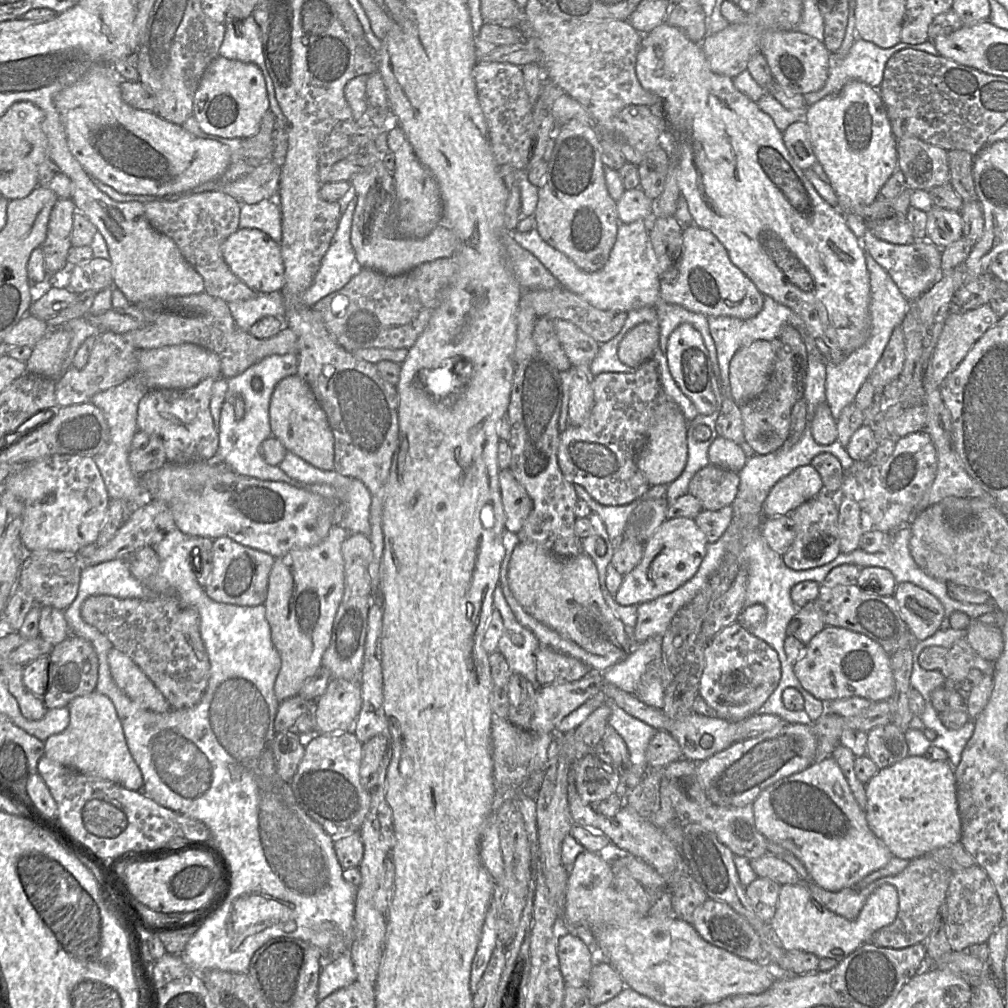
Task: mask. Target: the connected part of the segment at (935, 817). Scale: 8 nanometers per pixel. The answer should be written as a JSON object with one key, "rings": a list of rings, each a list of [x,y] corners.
{"rings":[[[907,756],[901,761],[895,763],[892,766],[880,769],[876,775],[874,775],[870,781],[866,784],[866,819],[870,829],[890,850],[892,855],[896,858],[905,860],[914,860],[923,856],[929,856],[931,852],[936,849],[961,842],[962,838],[962,821],[960,817],[960,811],[958,806],[957,784],[955,778],[955,769],[950,765],[948,761],[932,761],[926,759],[925,756]]]}

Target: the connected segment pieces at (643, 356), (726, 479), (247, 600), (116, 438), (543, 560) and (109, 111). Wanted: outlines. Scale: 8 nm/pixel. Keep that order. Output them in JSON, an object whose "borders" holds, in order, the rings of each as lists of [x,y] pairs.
{"borders":[[[[644,322],[632,328],[618,346],[618,357],[627,366],[636,368],[650,359],[659,347],[659,324]]],[[[709,463],[694,474],[688,493],[700,501],[703,510],[719,510],[732,504],[739,483],[737,472]]],[[[228,536],[213,539],[212,574],[204,590],[208,597],[217,603],[240,606],[263,604],[268,581],[275,557],[259,549],[236,542]]],[[[135,374],[121,384],[95,394],[90,403],[97,406],[104,414],[109,427],[109,438],[93,459],[105,482],[110,499],[122,499],[138,507],[148,503],[151,498],[128,462],[128,452],[134,435],[138,432],[137,408],[139,401],[146,393],[145,383]]],[[[536,542],[519,543],[508,563],[507,580],[513,596],[528,615],[581,648],[597,654],[624,652],[623,659],[631,651],[626,625],[607,605],[601,591],[596,566],[586,553],[582,552],[573,558],[561,558]]],[[[99,63],[92,66],[79,81],[60,91],[54,97],[54,105],[64,126],[68,147],[76,160],[94,180],[98,180],[123,194],[160,196],[189,191],[225,173],[232,161],[232,152],[228,146],[214,140],[196,137],[187,132],[182,126],[171,123],[154,112],[143,111],[129,106],[121,96],[120,85],[122,81],[125,80],[118,76],[112,65]]]]}

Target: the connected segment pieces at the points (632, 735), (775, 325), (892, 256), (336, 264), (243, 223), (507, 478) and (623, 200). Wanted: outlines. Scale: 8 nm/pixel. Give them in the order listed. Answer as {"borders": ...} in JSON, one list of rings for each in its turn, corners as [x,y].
{"borders":[[[[607,698],[604,703],[609,703],[611,707],[608,725],[622,737],[629,751],[629,767],[621,771],[622,782],[624,782],[624,792],[619,795],[623,805],[627,805],[626,796],[629,795],[629,791],[640,782],[646,772],[646,750],[649,742],[658,730],[628,714]]],[[[768,295],[764,296],[762,310],[752,318],[740,319],[731,316],[709,316],[707,318],[709,330],[717,350],[717,359],[720,370],[718,386],[721,393],[723,385],[725,383],[729,384],[730,362],[740,348],[745,347],[756,340],[771,341],[777,337],[779,338],[782,328],[787,324],[791,324],[797,328],[804,339],[804,322],[789,307],[780,304]]],[[[869,229],[864,233],[865,244],[874,260],[883,267],[898,286],[903,296],[915,301],[943,276],[942,252],[927,239],[916,239],[912,244],[898,245],[877,238]]],[[[353,189],[352,200],[342,214],[337,231],[312,284],[303,295],[304,305],[314,307],[319,300],[342,289],[363,270],[351,244],[351,228],[355,209],[356,197]]],[[[273,196],[256,204],[242,204],[239,228],[256,228],[268,234],[276,243],[282,240],[282,213],[279,200]]],[[[509,469],[500,470],[499,484],[506,516],[505,527],[517,533],[531,513],[533,501]]],[[[641,188],[625,190],[617,201],[619,222],[631,223],[640,219],[651,219],[654,212],[654,200]]]]}

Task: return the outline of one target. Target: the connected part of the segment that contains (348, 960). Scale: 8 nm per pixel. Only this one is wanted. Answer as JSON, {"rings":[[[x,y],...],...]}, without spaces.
{"rings":[[[350,948],[332,962],[326,962],[321,968],[318,983],[318,1000],[333,992],[351,985],[356,981],[356,973]]]}

